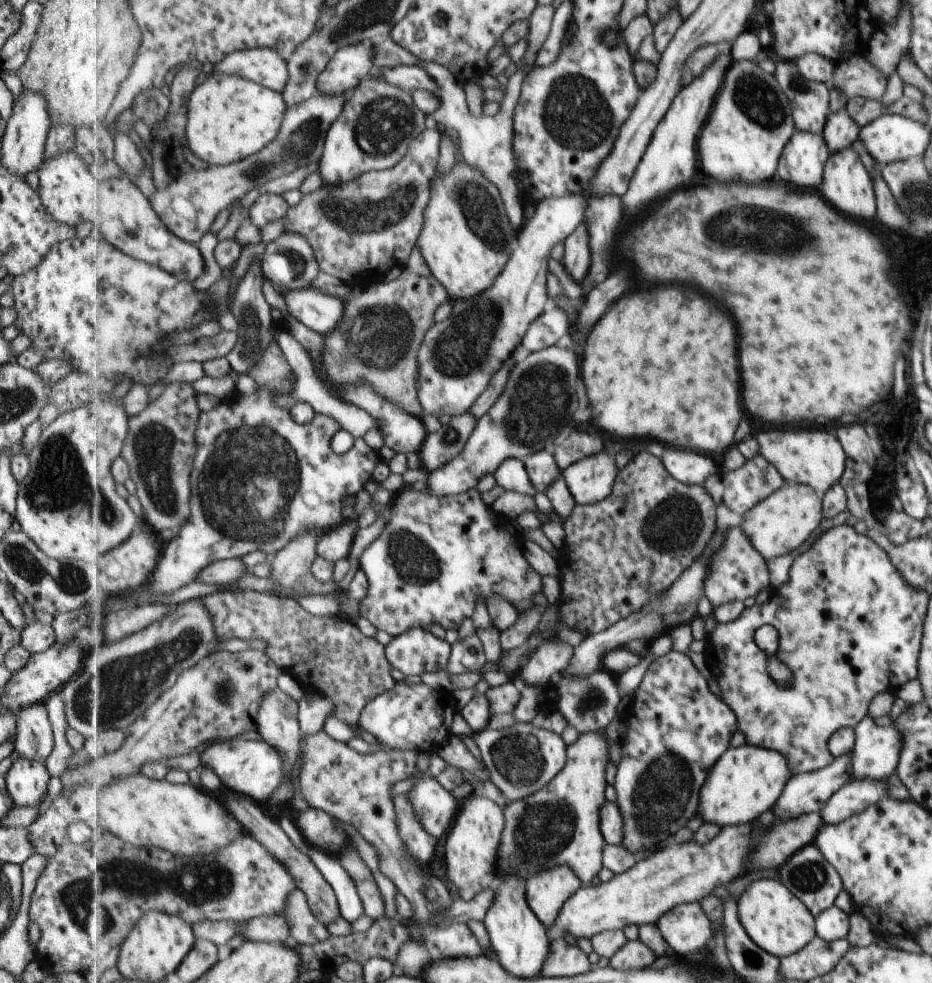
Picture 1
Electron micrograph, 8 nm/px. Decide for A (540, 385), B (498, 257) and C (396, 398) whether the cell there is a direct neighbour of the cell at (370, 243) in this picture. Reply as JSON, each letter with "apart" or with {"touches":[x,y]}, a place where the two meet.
{"A":"apart","B":{"touches":[426,209]},"C":{"touches":[410,254]}}

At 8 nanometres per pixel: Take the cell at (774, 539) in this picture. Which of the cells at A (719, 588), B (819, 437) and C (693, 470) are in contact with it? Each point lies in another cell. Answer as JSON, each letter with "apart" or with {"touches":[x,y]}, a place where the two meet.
{"A":{"touches":[751,542]},"B":{"touches":[804,485]},"C":"apart"}

